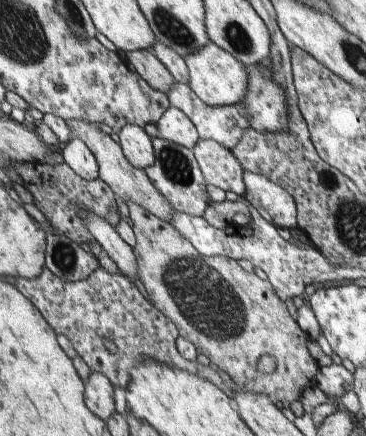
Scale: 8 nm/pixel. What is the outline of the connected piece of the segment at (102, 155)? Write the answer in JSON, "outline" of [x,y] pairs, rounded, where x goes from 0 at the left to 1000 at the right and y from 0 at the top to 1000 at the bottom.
{"outline":[[[210,271],[178,275],[178,280],[183,280],[183,294],[194,298],[194,317],[232,326],[238,339],[249,344],[270,385],[270,411],[281,413],[317,450],[325,450],[339,466],[358,459],[363,468],[388,470],[391,479],[440,498],[445,507],[467,505],[467,495],[481,486],[473,482],[473,468],[429,440],[429,431],[415,427],[396,392],[369,385],[347,369],[328,330],[320,330],[298,307],[284,305],[268,282],[210,275]]]}

